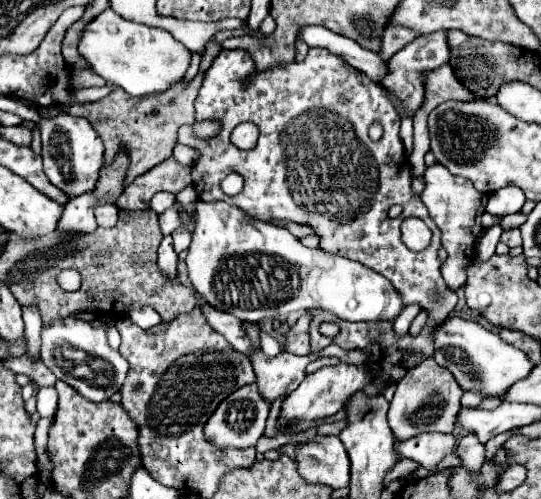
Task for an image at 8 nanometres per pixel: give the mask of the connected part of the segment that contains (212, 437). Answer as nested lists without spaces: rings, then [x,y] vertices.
[[[249,384],[243,386],[239,390],[235,390],[227,400],[221,402],[221,406],[217,408],[217,412],[209,418],[209,424],[205,424],[205,436],[209,442],[217,444],[217,446],[235,446],[235,448],[249,448],[255,446],[257,440],[263,436],[265,432],[265,422],[269,416],[269,402],[259,394],[257,384]]]

